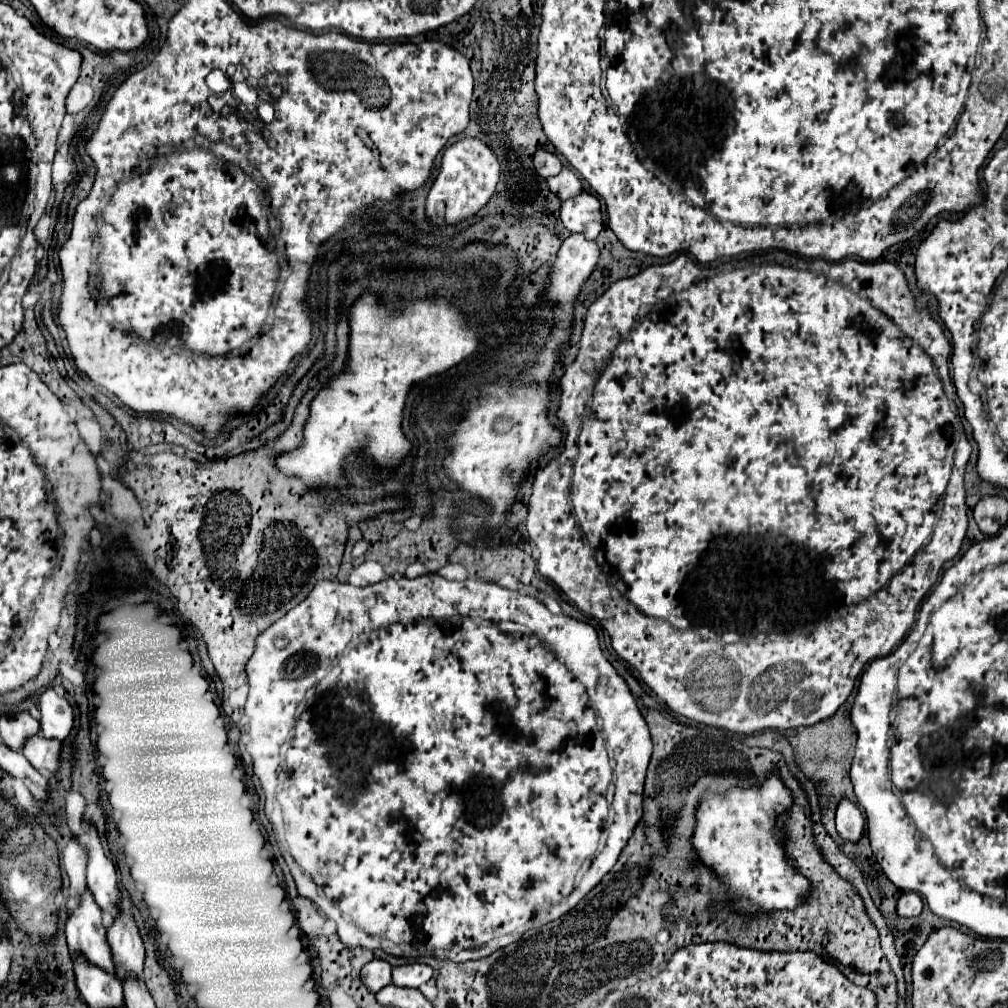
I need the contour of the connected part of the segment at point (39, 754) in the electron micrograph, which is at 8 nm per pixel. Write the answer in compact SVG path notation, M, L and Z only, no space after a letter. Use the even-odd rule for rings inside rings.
M29 737L21 749L21 753L29 759L29 763L39 771L55 773L59 767L59 739L45 739L45 737Z

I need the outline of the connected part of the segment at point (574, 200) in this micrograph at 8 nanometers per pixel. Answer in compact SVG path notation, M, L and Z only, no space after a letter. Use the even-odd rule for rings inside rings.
M579 193L561 205L561 221L571 233L583 233L587 239L595 239L603 229L601 203L591 193Z

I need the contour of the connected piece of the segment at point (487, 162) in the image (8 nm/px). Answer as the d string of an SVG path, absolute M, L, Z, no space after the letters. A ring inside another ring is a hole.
M463 137L451 143L443 153L439 175L427 195L427 217L433 223L441 223L441 209L445 223L457 223L475 215L495 193L499 169L501 167L493 149L479 137Z

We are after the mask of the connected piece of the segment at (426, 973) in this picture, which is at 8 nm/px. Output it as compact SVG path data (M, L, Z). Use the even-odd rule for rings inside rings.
M407 963L393 969L393 983L401 987L421 987L433 977L433 967L425 963Z

